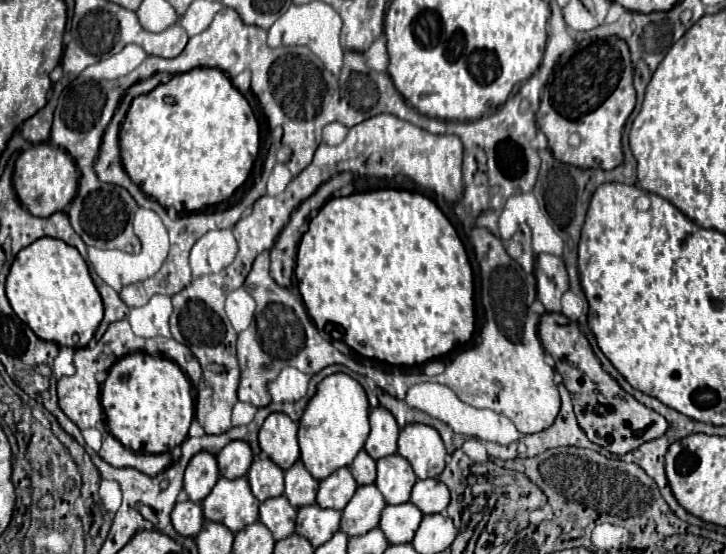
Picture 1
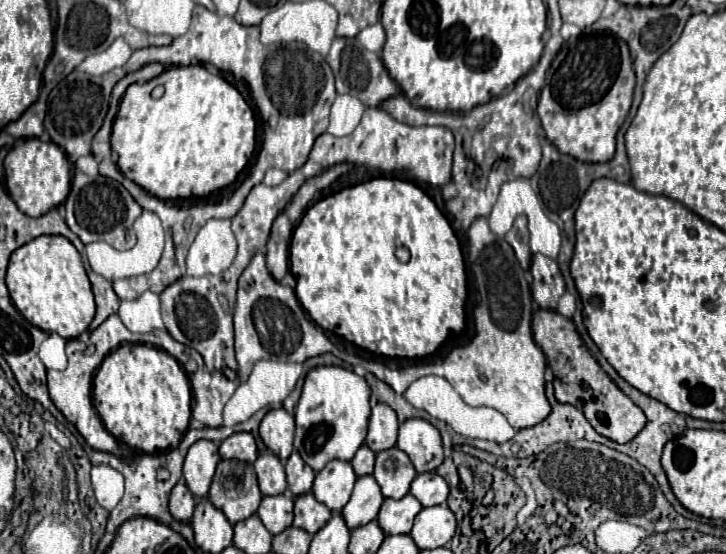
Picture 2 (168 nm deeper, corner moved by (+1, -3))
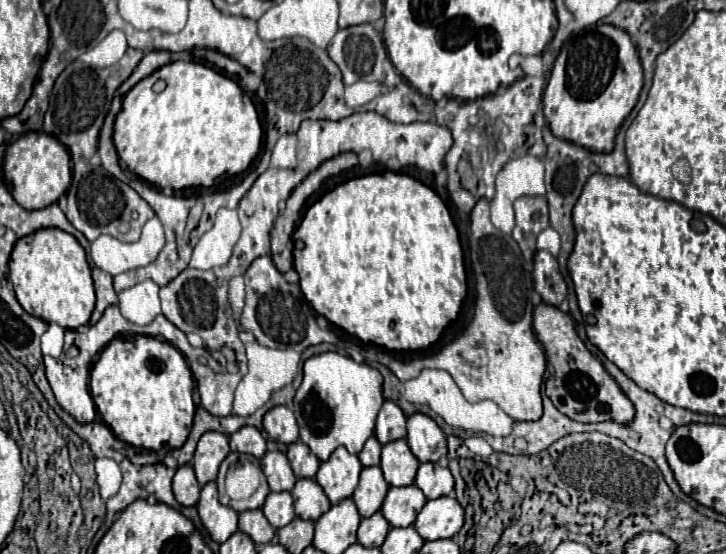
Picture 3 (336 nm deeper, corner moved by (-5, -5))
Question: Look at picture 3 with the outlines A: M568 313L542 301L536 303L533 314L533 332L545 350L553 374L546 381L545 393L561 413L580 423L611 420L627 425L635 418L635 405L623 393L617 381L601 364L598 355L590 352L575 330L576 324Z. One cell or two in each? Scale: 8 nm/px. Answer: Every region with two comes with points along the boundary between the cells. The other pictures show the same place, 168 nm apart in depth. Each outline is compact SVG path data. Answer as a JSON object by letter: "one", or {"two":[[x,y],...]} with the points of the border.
{"A":"one"}

